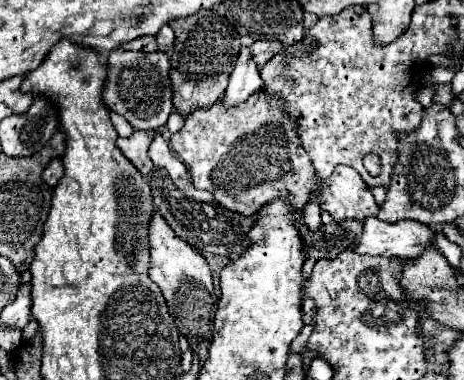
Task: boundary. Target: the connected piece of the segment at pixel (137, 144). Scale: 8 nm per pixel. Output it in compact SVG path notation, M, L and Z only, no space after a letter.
M134 132L130 138L118 138L118 150L142 172L144 176L152 172L152 160L148 158L148 146L152 142L150 132Z

